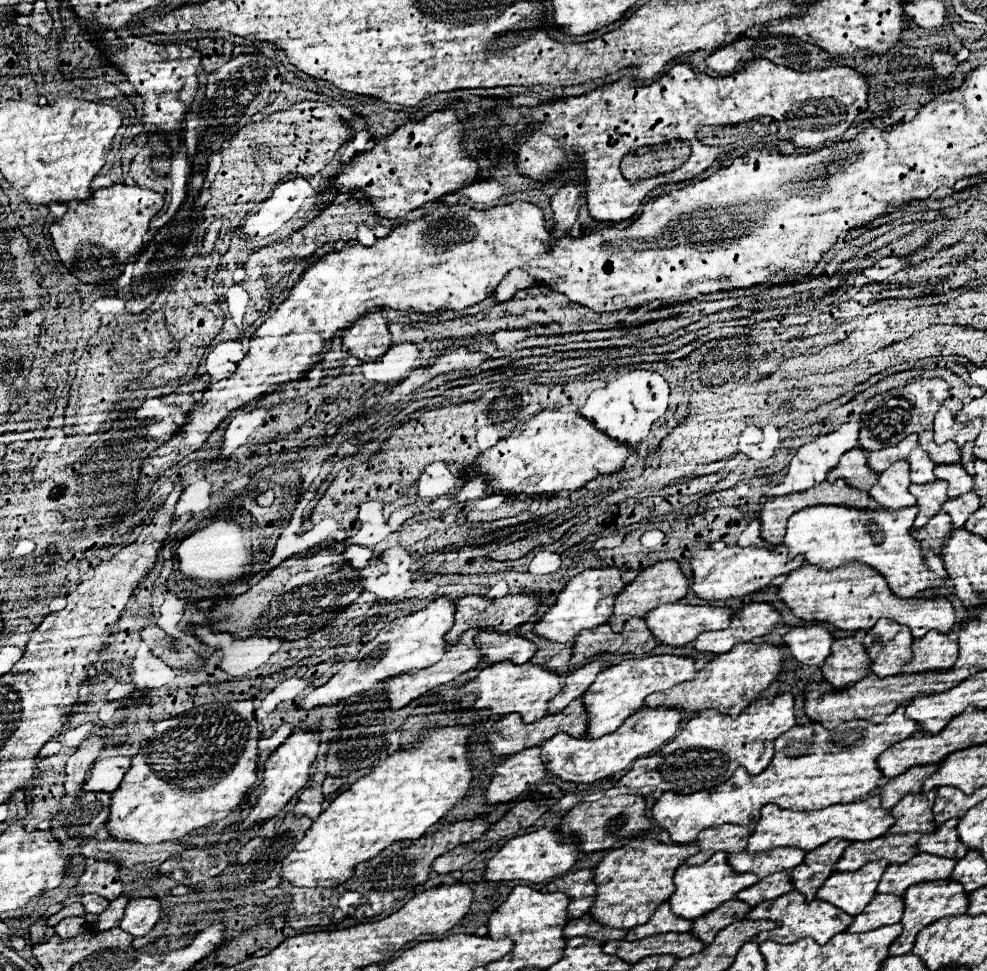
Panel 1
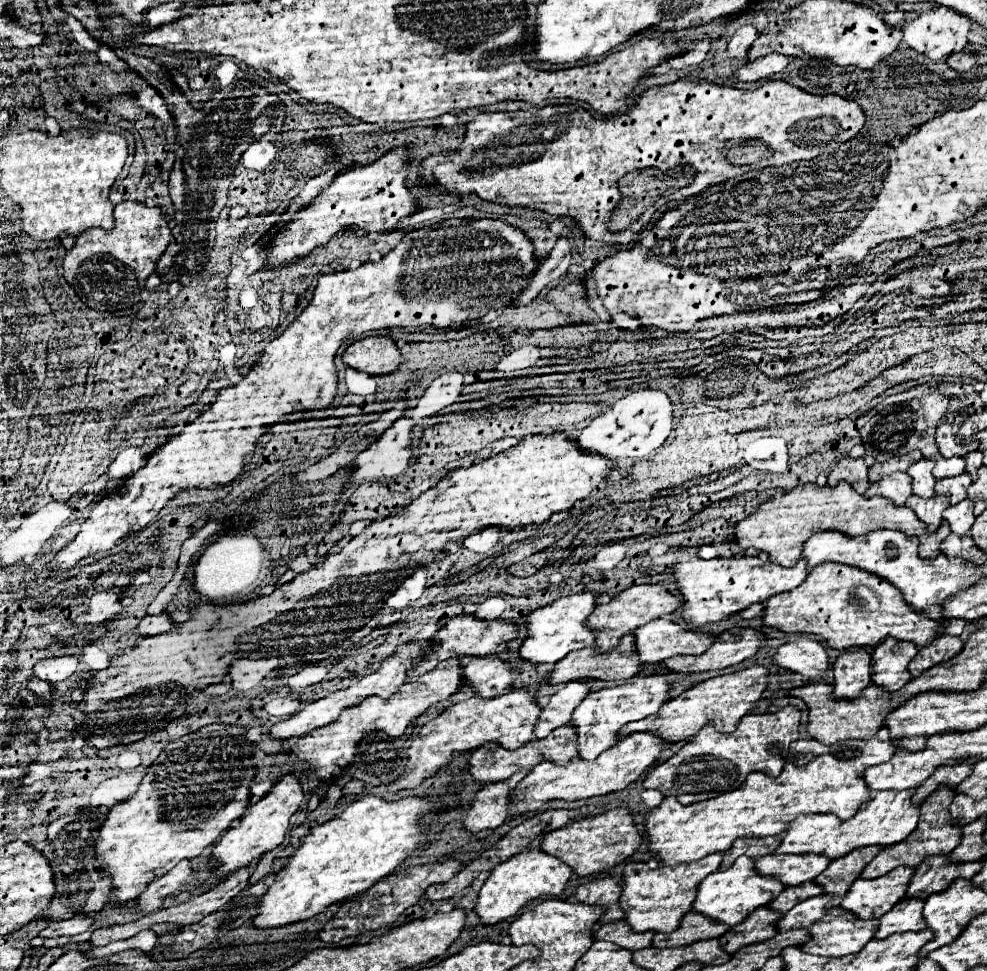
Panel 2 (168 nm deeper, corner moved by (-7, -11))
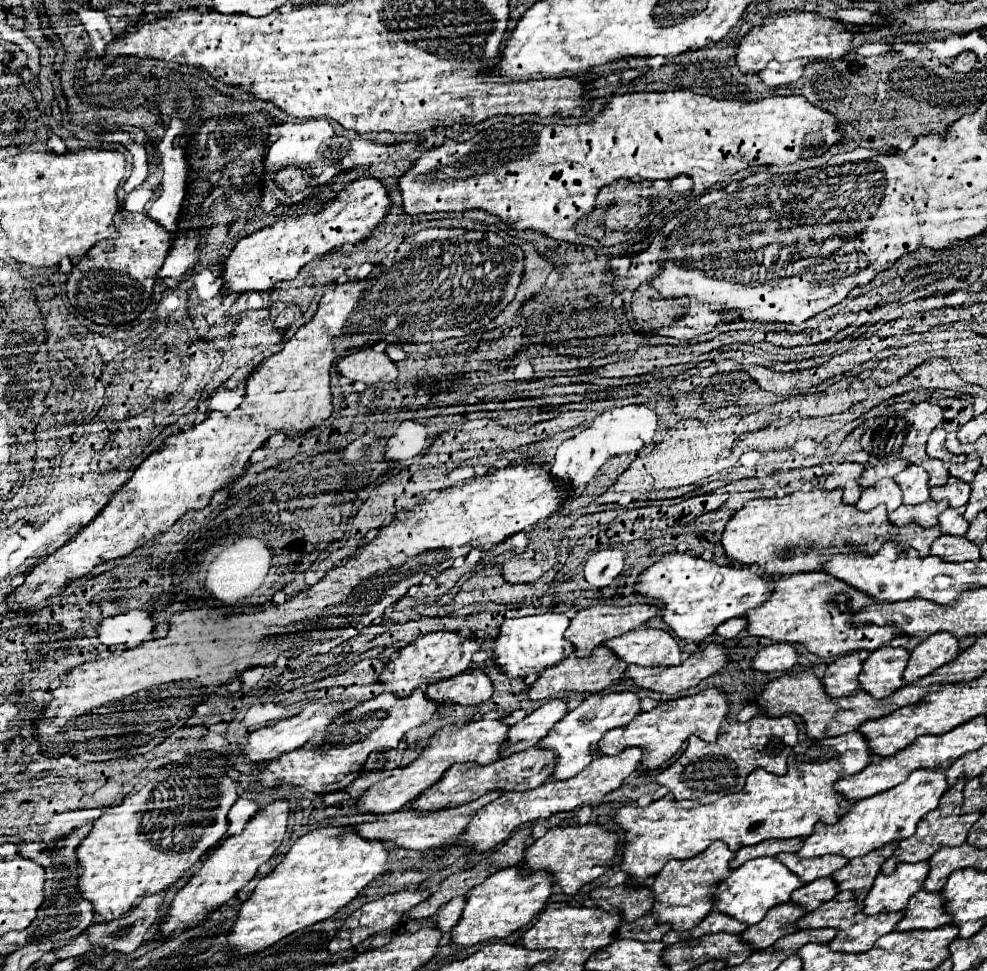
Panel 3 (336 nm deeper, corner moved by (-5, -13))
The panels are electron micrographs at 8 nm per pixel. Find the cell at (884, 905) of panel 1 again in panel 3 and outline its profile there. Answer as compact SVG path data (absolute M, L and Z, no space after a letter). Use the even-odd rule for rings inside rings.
M924 890L916 892L906 908L904 908L904 916L902 920L896 924L896 932L906 932L906 930L916 930L916 928L924 928L924 930L932 930L938 926L948 924L950 918L946 918L946 914L942 914L942 902L938 902L938 894L926 894Z

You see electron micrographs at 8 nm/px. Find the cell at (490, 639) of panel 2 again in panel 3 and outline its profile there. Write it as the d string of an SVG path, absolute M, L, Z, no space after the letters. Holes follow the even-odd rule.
M432 632L402 648L398 658L386 664L378 680L384 682L392 694L410 696L410 692L418 686L426 686L430 682L438 682L442 678L450 678L468 670L472 664L472 654L478 652L478 648L480 640L476 640L474 636L462 636L460 632Z

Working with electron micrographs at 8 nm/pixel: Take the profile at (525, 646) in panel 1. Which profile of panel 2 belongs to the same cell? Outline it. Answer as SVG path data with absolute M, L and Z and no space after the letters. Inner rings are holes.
M472 656L462 658L462 676L474 694L492 698L502 694L520 674L520 670L508 668L506 662L496 656Z

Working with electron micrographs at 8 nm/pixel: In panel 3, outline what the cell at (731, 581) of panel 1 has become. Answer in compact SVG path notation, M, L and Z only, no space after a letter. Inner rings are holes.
M666 554L644 570L636 582L636 592L662 600L660 614L678 638L688 642L702 642L722 622L744 616L750 608L762 606L772 594L774 580L754 574L748 566L720 566L690 554Z

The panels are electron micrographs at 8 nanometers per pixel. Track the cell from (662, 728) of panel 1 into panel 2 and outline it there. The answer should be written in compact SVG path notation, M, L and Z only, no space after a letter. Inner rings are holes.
M636 732L632 736L626 736L618 740L612 748L608 748L604 754L600 754L596 760L580 760L572 758L566 766L556 766L548 760L532 768L524 780L518 782L518 786L510 794L510 816L522 816L528 812L536 812L540 806L544 806L550 800L584 800L594 796L604 796L610 792L624 790L630 782L638 780L640 774L652 766L652 762L660 756L662 748L668 746L662 738L652 736L650 732Z

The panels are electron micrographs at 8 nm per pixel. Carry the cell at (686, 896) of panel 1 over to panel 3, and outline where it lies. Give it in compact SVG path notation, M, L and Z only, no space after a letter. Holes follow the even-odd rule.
M754 858L754 860L744 862L736 870L732 870L730 878L726 878L726 880L718 882L718 886L714 886L712 908L750 926L750 924L758 924L772 906L788 902L792 890L796 890L800 886L802 886L802 882L796 878L796 874L792 874L776 858Z

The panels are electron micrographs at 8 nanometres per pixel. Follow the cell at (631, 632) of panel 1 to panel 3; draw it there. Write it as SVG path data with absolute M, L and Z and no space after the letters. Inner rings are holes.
M598 646L598 650L594 650L588 658L578 658L576 654L570 654L560 664L546 668L542 674L538 674L538 680L532 684L528 696L532 700L542 700L542 698L550 698L552 694L558 694L558 692L564 692L564 690L600 692L600 690L606 690L612 684L616 684L624 676L626 668L628 668L628 664L622 662L612 650L606 650L606 646Z

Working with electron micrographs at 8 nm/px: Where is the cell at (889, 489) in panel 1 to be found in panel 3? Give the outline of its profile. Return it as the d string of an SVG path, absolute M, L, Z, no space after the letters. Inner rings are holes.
M884 478L878 484L864 488L862 498L856 502L856 508L868 512L878 504L886 504L888 512L894 512L898 506L902 506L902 488L894 482L894 478Z

